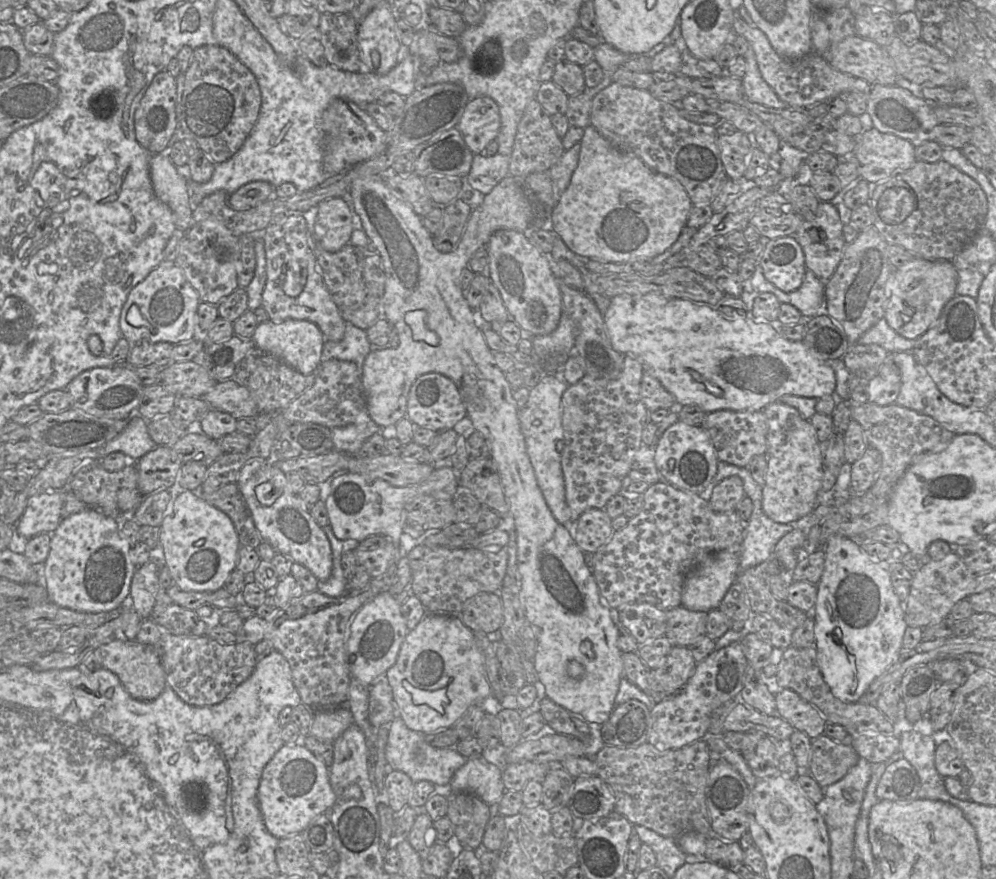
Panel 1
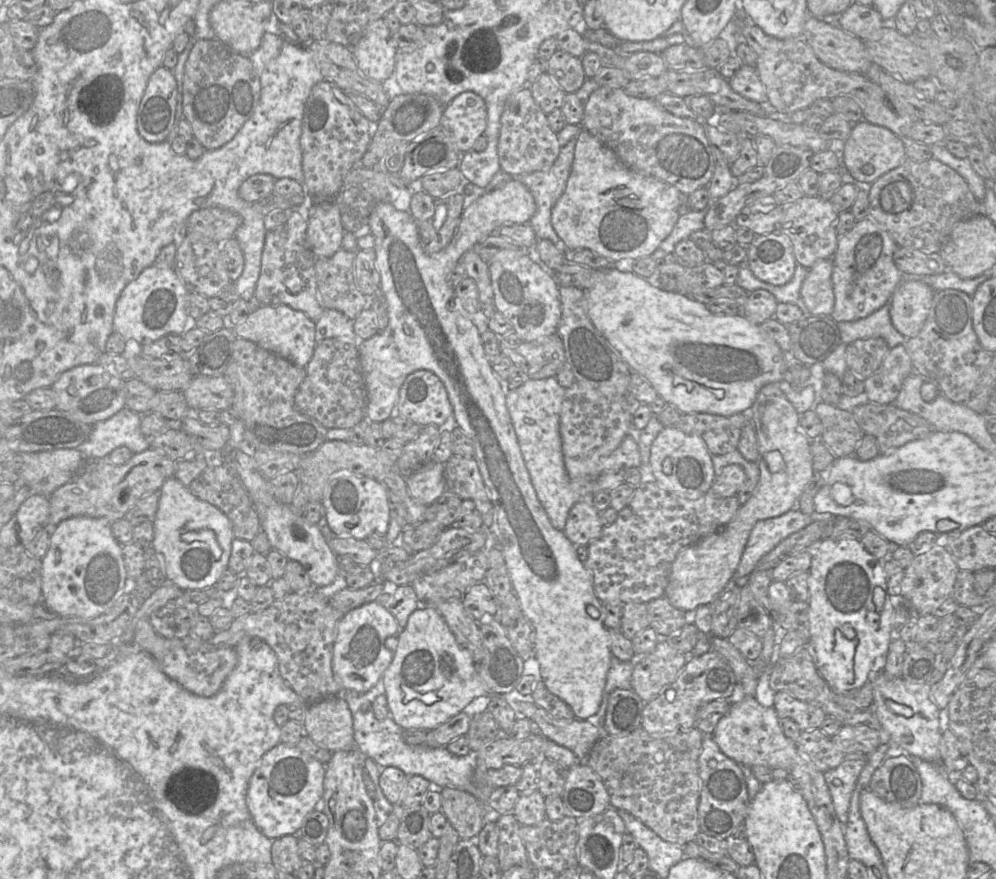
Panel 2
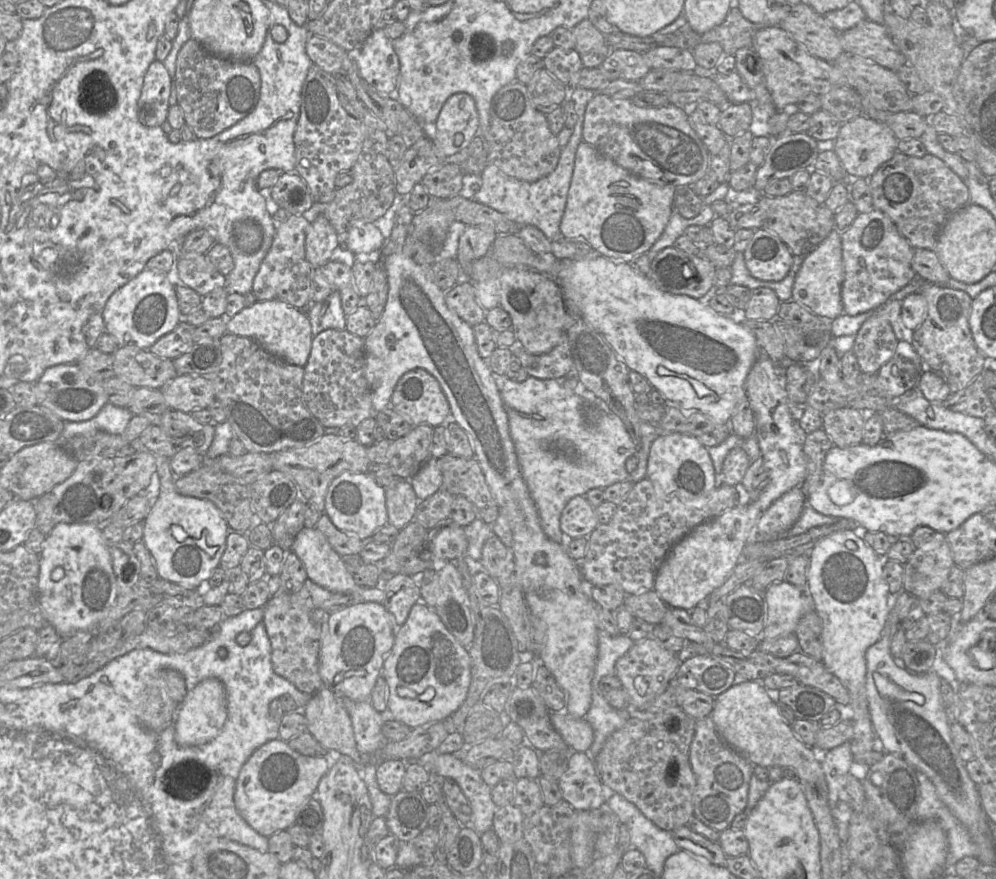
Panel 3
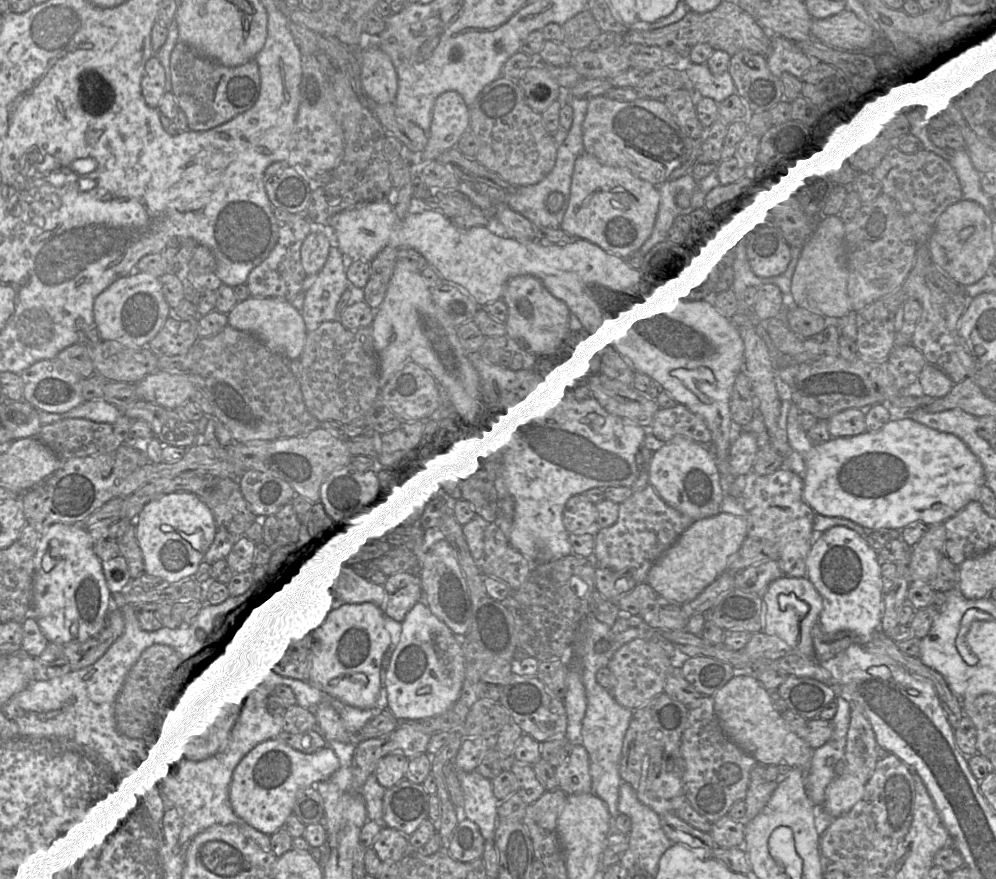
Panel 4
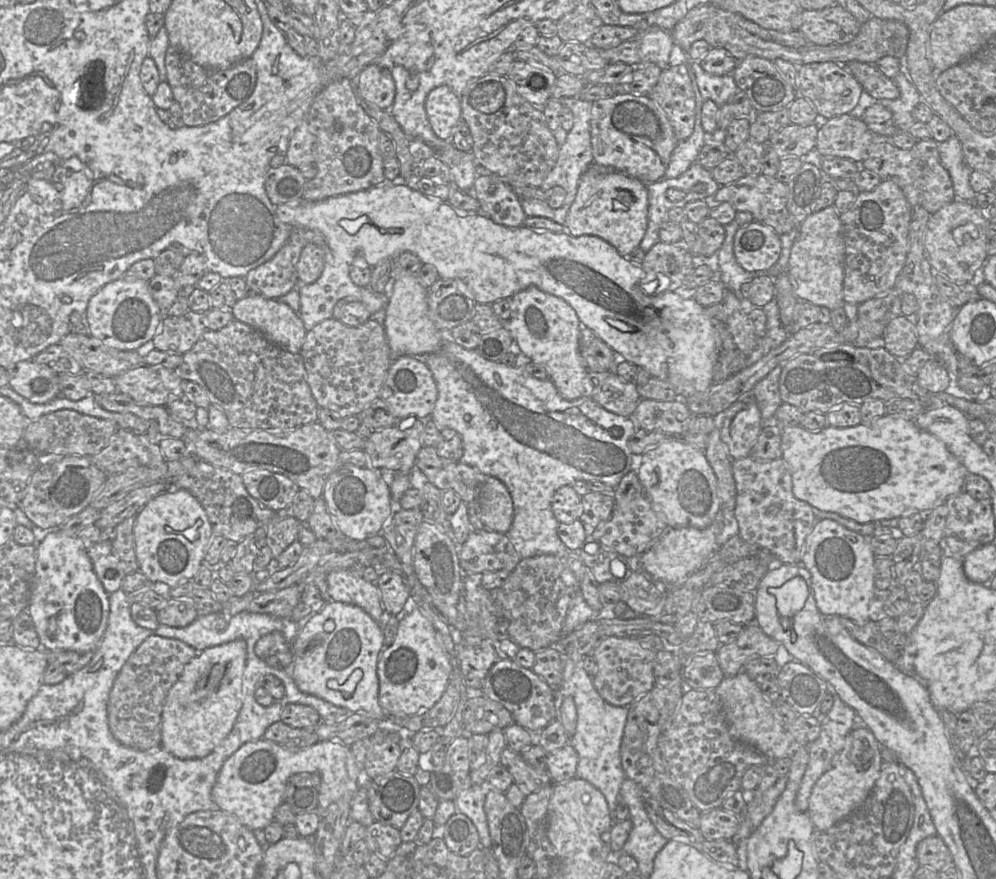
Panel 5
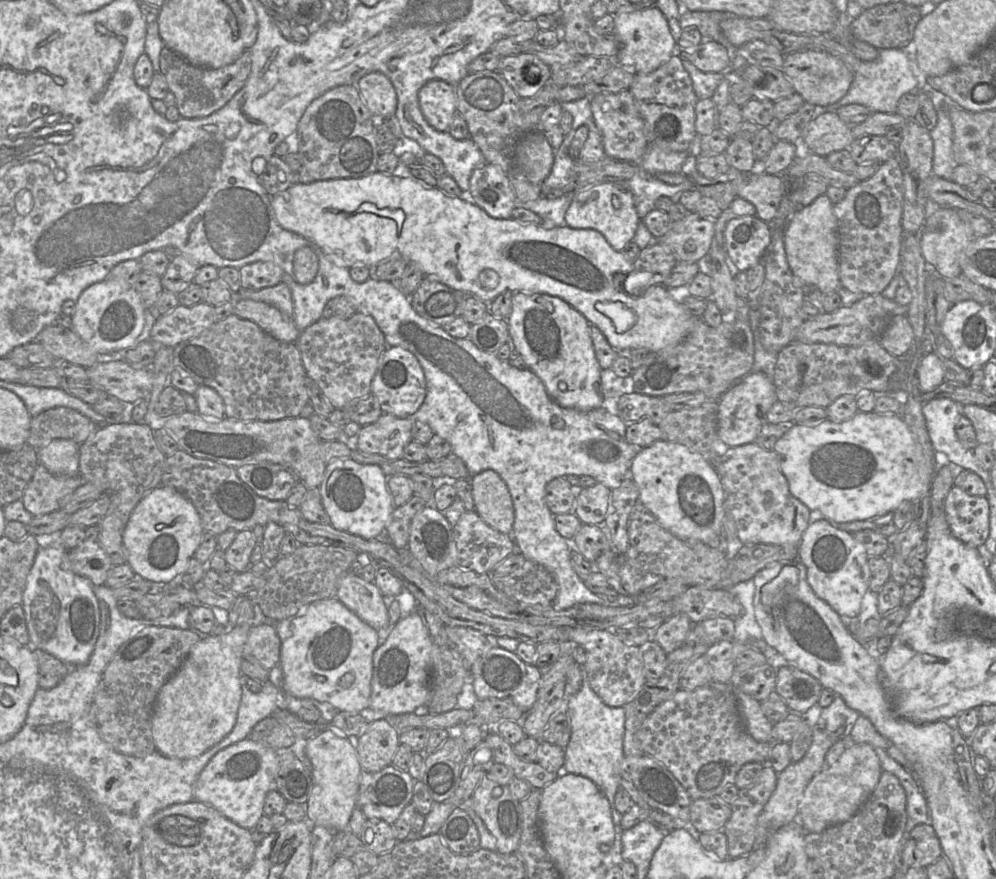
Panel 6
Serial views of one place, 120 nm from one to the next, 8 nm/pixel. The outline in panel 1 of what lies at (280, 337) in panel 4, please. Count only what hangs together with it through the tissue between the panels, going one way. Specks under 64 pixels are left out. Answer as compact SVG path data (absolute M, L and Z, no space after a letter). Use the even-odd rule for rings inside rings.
M270 320L259 323L252 341L255 347L276 356L303 375L313 373L321 364L321 354L326 341L316 324L306 320L286 320L275 324Z

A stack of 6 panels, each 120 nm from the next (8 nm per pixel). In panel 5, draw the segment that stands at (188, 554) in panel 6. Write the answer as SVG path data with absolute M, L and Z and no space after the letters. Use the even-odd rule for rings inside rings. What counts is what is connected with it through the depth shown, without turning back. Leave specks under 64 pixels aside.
M183 489L162 492L148 501L135 515L133 539L138 570L151 582L161 582L169 588L174 588L183 581L192 580L199 566L204 563L212 535L213 530L207 514L194 496Z

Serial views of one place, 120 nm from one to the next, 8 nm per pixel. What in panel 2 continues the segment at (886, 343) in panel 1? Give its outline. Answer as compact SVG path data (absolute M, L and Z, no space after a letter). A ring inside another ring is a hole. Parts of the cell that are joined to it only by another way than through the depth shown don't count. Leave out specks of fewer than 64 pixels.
M891 299L881 309L864 319L840 322L841 341L850 345L860 339L882 338L890 349L898 345L905 345L908 338L900 334L893 326L890 307Z

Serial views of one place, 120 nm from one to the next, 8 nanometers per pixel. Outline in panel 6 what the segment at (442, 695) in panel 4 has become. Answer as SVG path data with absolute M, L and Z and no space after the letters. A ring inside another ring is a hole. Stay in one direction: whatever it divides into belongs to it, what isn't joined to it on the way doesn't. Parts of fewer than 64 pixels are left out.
M421 611L402 618L373 654L369 708L387 715L401 715L414 713L419 707L426 707L431 699L429 674L432 647L433 640Z

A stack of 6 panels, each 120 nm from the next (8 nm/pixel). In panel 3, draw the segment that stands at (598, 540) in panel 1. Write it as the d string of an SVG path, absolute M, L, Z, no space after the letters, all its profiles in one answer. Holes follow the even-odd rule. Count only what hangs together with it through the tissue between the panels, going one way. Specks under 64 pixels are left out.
M584 496L573 497L561 514L560 528L566 539L588 537L598 524L595 508Z

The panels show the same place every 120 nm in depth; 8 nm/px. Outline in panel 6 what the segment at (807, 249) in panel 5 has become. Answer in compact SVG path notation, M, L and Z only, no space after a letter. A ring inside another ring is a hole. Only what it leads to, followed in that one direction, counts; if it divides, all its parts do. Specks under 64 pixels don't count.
M826 194L819 196L810 205L797 210L784 231L784 248L793 275L803 285L814 285L823 294L840 287L837 219L833 205Z

